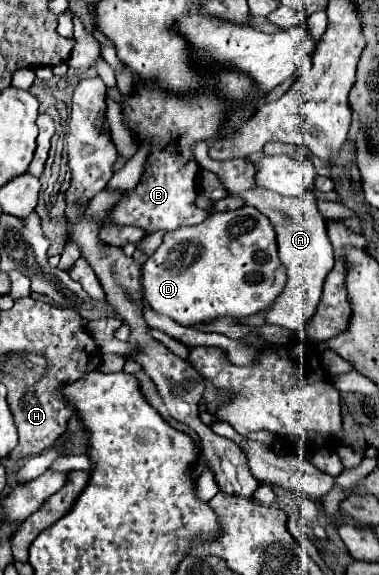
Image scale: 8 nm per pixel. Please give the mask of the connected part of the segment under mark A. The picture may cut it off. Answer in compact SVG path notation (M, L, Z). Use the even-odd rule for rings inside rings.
M256 188L244 194L238 194L246 200L248 206L258 208L262 214L266 214L276 230L276 242L278 242L278 256L288 272L286 288L282 290L280 298L276 298L274 306L266 314L268 324L282 326L292 332L302 332L306 322L314 316L316 306L322 296L322 284L328 272L334 266L334 252L332 244L328 240L326 232L326 220L318 210L318 196L314 190L306 190L304 194L296 198L286 198L276 192Z

